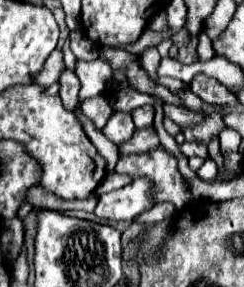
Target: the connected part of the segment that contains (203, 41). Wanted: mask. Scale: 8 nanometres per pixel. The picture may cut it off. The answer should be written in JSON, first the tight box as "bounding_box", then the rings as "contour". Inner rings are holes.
{"bounding_box":[197,32,215,61],"contour":[[[201,32],[198,36],[197,52],[199,55],[199,61],[210,60],[215,55],[212,48],[212,41],[205,32]]]}

